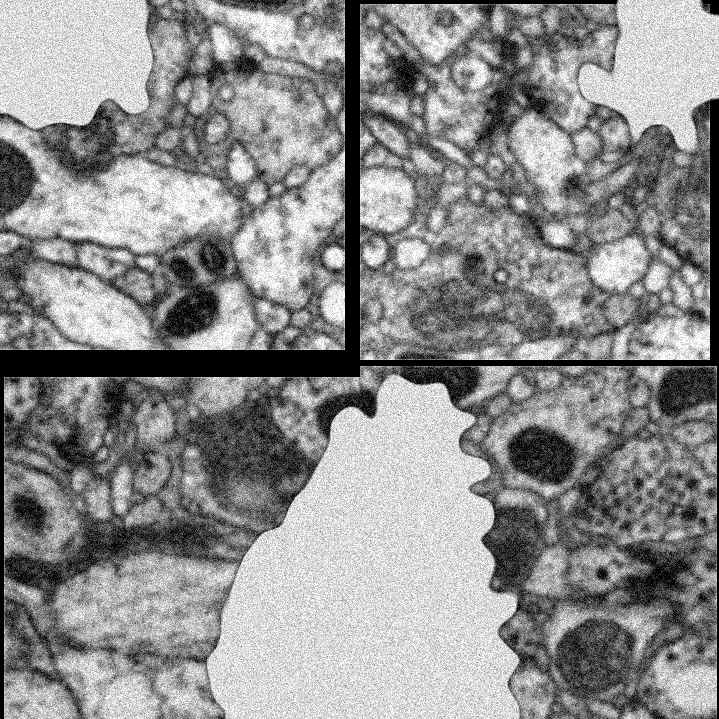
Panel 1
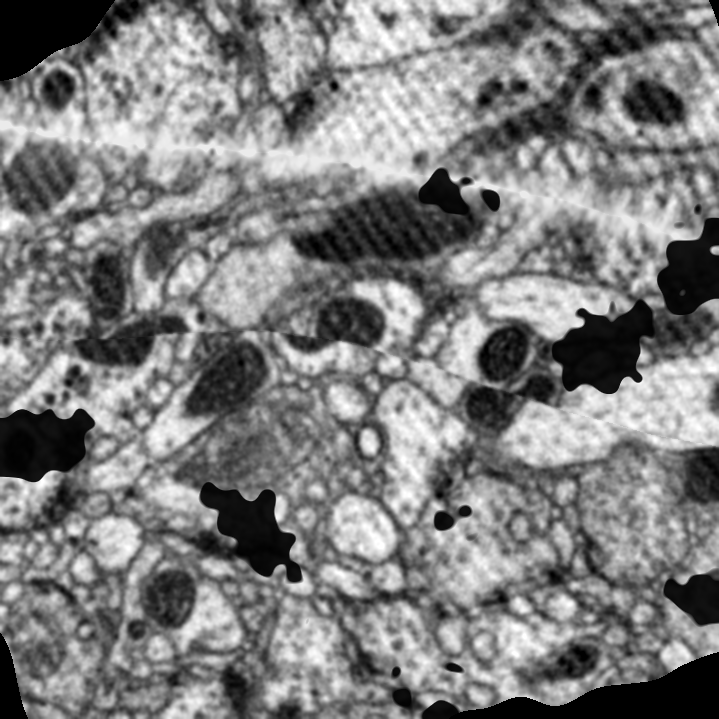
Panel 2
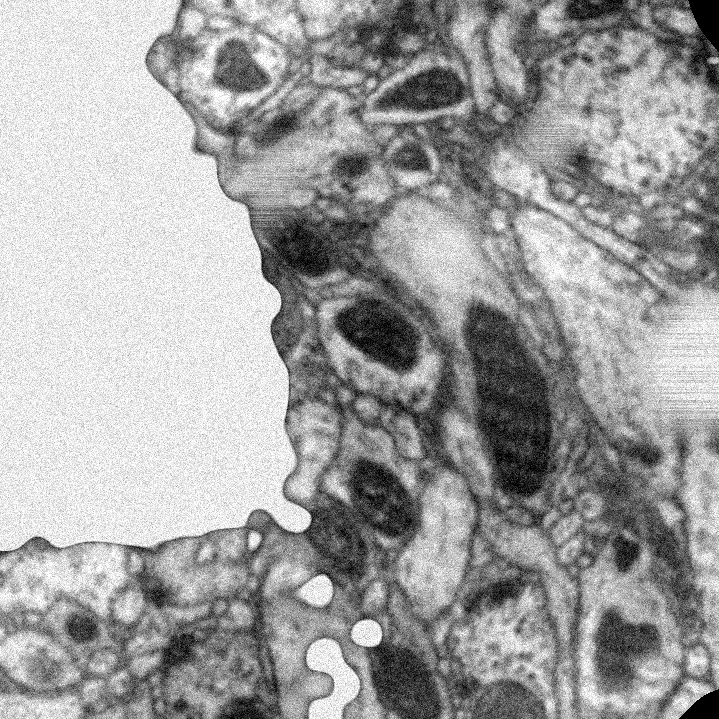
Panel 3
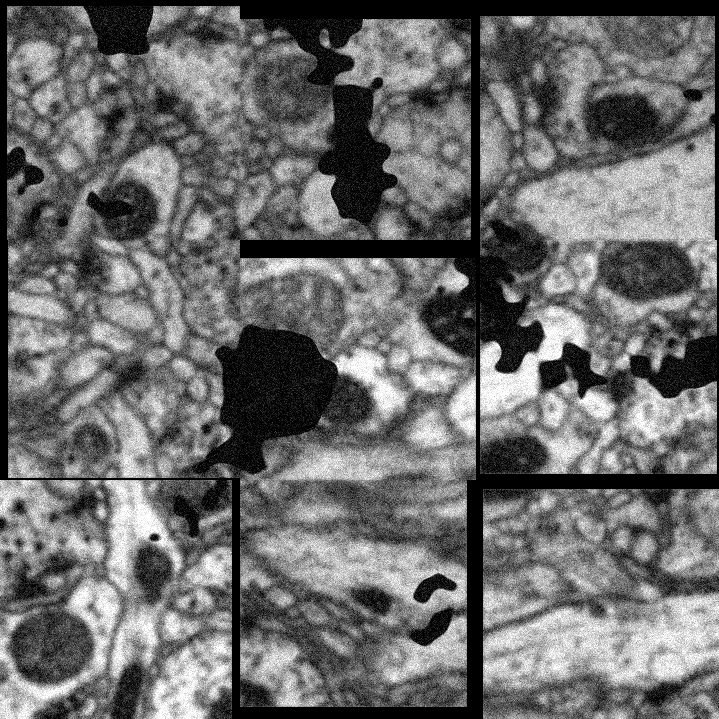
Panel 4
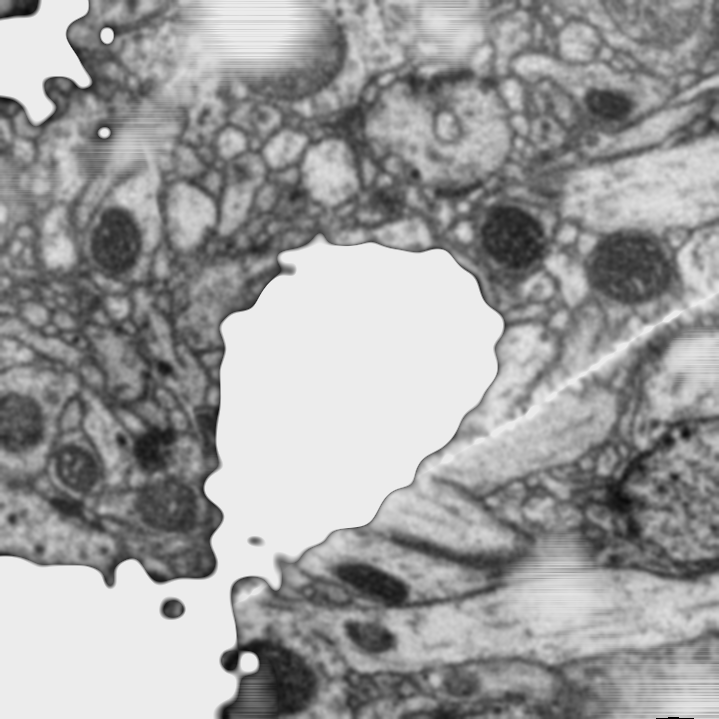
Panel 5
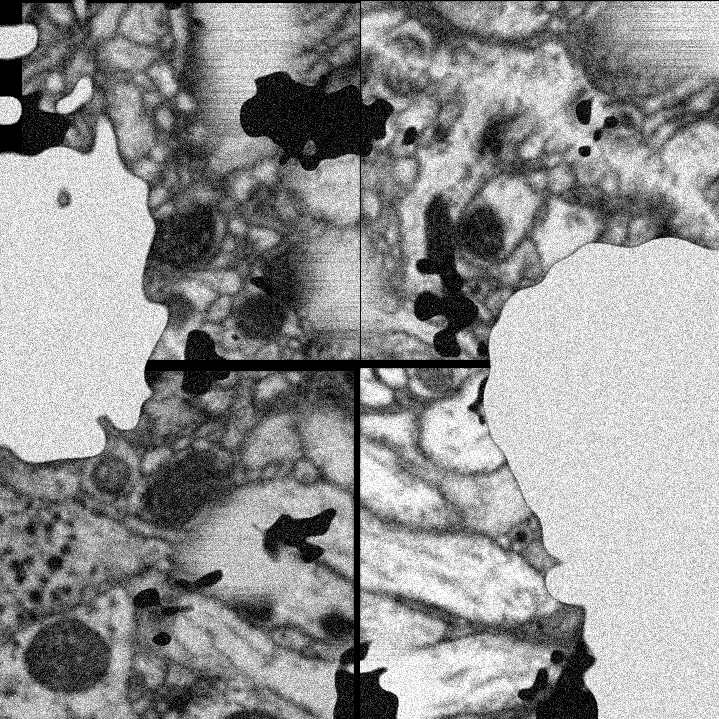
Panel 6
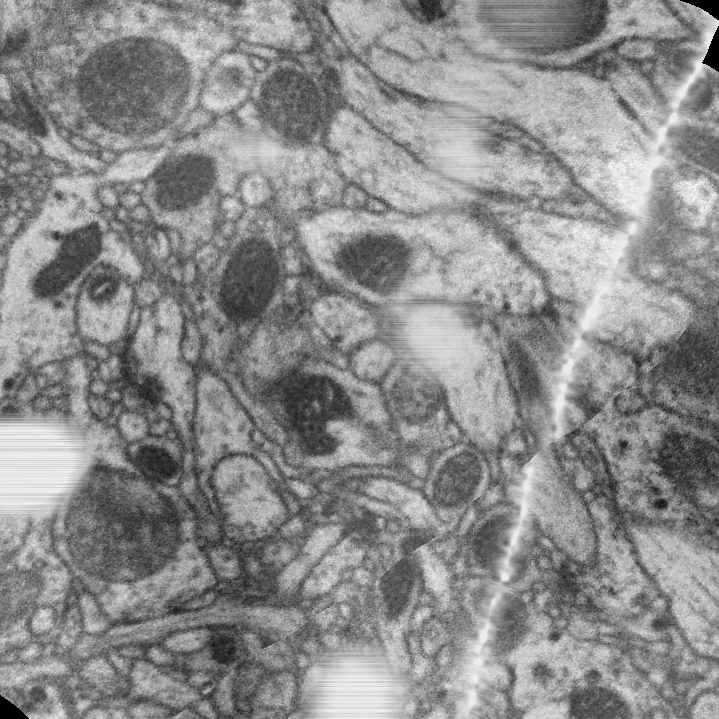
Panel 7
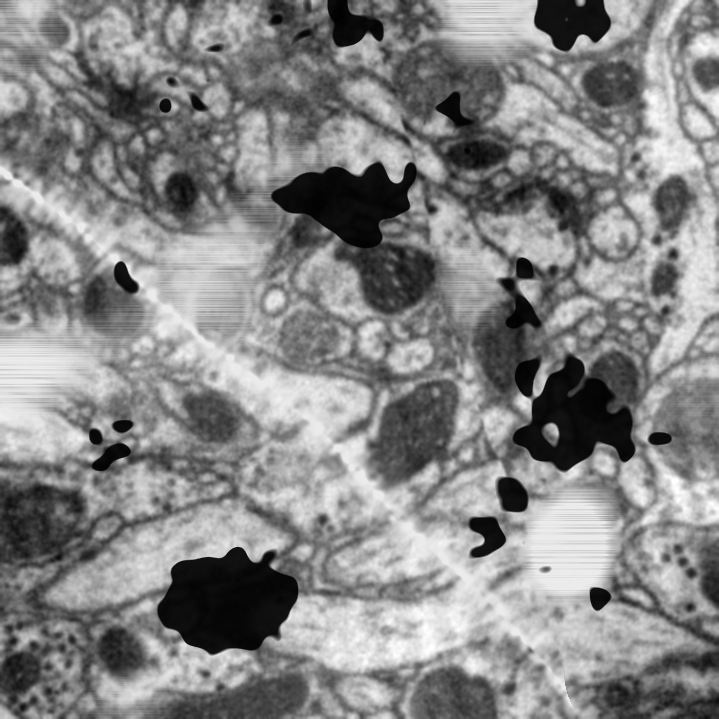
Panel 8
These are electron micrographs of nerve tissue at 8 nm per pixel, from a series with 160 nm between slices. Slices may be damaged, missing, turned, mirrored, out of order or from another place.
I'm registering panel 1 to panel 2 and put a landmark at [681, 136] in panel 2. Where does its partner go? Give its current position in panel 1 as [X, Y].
[12, 474]

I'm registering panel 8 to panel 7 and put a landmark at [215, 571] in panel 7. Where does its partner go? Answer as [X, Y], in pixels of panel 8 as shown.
[336, 69]

